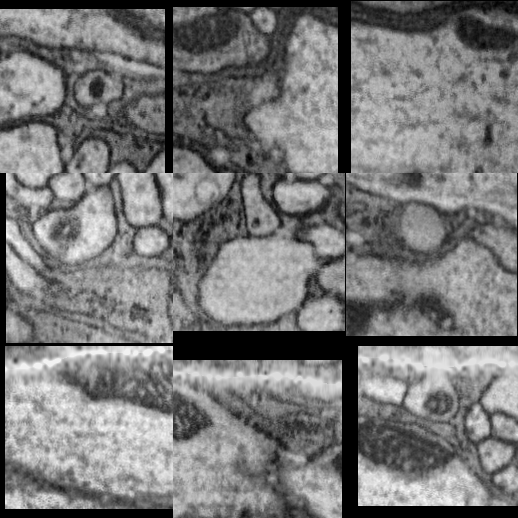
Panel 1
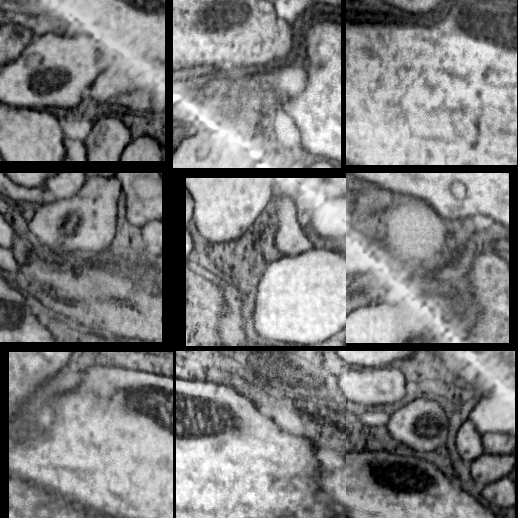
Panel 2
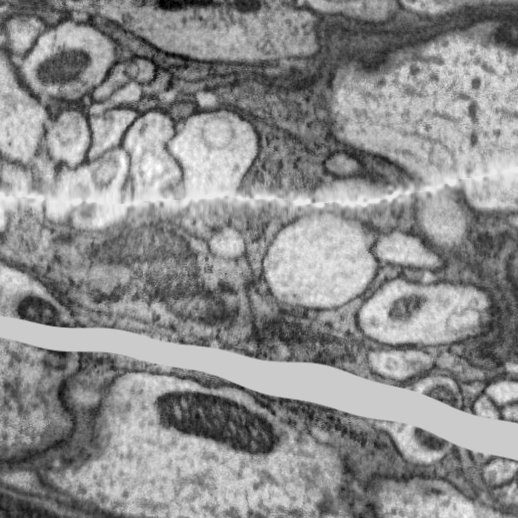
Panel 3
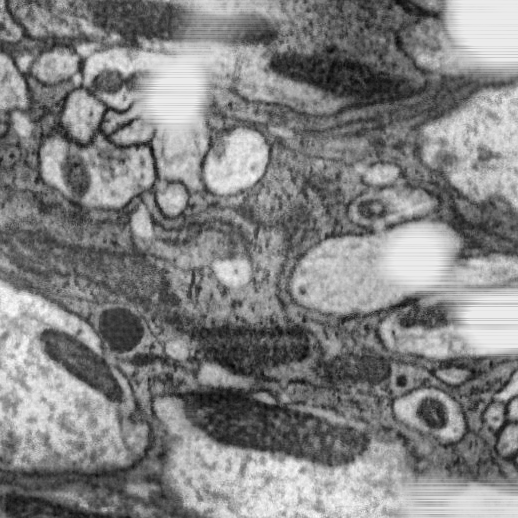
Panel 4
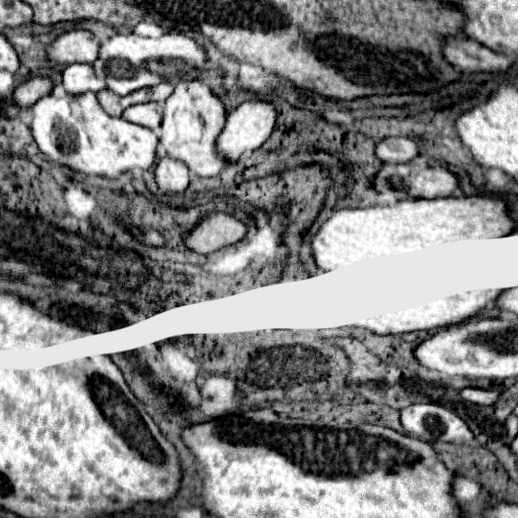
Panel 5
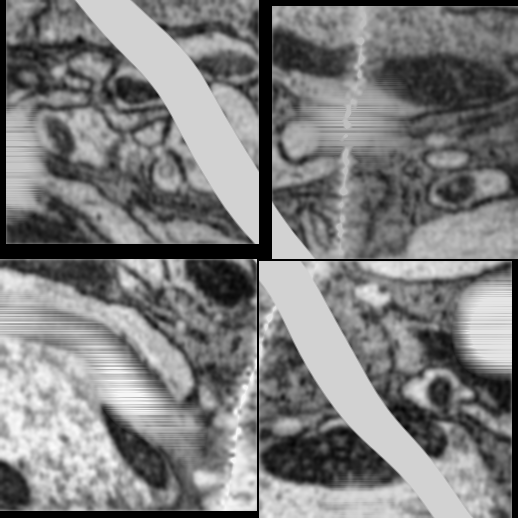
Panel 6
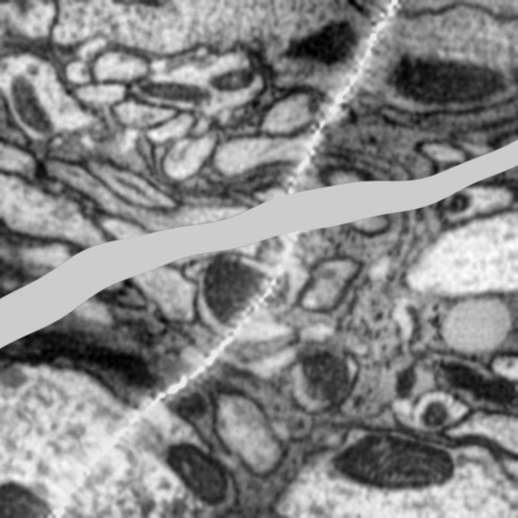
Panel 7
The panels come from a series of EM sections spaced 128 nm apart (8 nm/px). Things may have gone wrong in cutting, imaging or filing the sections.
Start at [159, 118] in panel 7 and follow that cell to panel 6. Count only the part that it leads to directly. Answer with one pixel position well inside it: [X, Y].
[121, 121]

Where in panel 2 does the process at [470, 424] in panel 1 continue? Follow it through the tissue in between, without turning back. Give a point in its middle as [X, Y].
[470, 441]

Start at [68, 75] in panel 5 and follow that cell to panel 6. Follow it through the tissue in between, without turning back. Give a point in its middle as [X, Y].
[73, 81]

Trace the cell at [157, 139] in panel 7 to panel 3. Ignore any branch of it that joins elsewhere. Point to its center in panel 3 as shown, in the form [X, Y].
[108, 130]

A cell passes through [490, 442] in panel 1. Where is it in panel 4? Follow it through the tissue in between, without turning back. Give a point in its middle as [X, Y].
[513, 437]

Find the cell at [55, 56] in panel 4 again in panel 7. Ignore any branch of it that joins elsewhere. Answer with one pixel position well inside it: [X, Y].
[114, 66]

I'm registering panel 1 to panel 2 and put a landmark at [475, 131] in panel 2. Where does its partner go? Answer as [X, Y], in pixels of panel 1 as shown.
[480, 144]

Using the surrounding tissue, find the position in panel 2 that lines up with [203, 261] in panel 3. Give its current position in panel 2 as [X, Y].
[209, 293]

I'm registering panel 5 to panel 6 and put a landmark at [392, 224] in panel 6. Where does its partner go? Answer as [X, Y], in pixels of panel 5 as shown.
[358, 211]

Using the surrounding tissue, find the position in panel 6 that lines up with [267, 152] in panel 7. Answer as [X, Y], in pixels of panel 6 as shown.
[301, 164]

